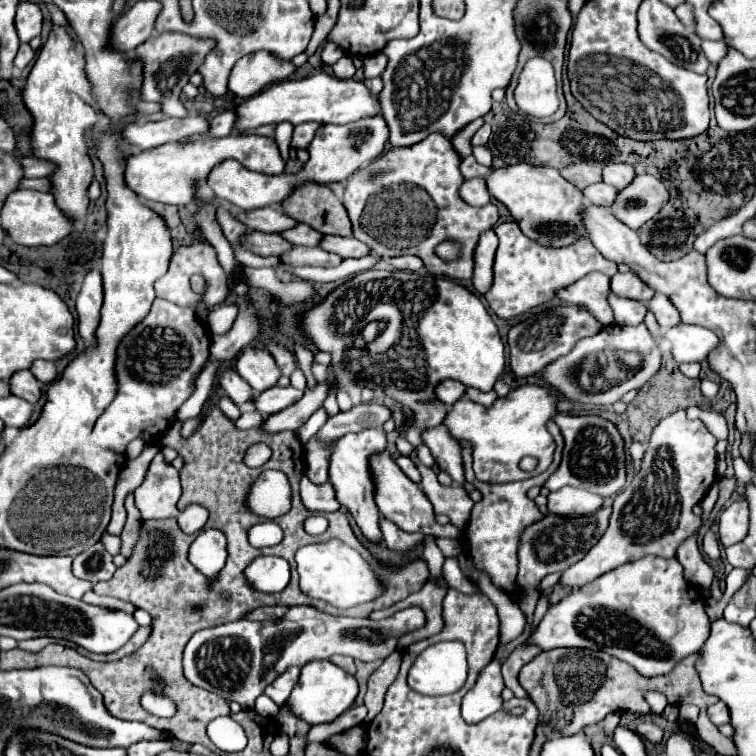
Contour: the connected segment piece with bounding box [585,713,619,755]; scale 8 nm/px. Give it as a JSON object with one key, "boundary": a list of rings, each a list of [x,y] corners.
{"boundary":[[[609,713],[597,725],[585,727],[585,735],[591,739],[591,745],[597,755],[599,755],[599,749],[603,743],[613,743],[613,731],[617,725],[619,725],[619,713]]]}

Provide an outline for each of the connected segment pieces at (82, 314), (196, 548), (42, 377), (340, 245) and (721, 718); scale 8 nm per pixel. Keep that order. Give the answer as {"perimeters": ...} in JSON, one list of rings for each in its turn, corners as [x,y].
{"perimeters":[[[[89,271],[85,275],[81,293],[77,297],[77,313],[79,313],[79,335],[85,341],[93,341],[95,327],[99,325],[99,311],[103,304],[103,283],[99,271]]],[[[201,529],[191,543],[189,561],[209,579],[217,577],[225,565],[227,551],[225,551],[225,535],[217,529]]],[[[41,359],[33,361],[33,363],[31,363],[31,367],[29,367],[29,371],[31,371],[31,373],[33,373],[41,383],[53,381],[53,379],[55,379],[55,375],[57,375],[55,365],[53,365],[51,361],[41,361]]],[[[323,235],[319,241],[319,247],[335,253],[339,257],[363,257],[369,255],[369,249],[365,243],[357,241],[355,237],[333,237],[333,235]]],[[[723,701],[711,705],[711,707],[707,709],[707,713],[709,713],[709,719],[711,719],[717,727],[723,725],[723,723],[729,723],[729,709],[727,709],[727,705],[725,705]]]]}

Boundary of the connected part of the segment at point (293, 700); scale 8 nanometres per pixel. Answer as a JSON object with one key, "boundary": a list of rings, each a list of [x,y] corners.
{"boundary":[[[313,661],[301,667],[299,681],[291,691],[289,699],[285,701],[285,705],[295,717],[303,719],[310,725],[319,725],[335,721],[343,711],[347,711],[353,705],[355,697],[357,697],[357,681],[353,675],[347,675],[331,661]]]}

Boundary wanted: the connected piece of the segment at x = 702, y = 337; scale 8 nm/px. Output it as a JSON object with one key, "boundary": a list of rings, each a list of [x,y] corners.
{"boundary":[[[679,323],[671,327],[665,335],[673,345],[673,357],[677,363],[703,363],[709,359],[709,353],[719,347],[717,335],[697,325]]]}

